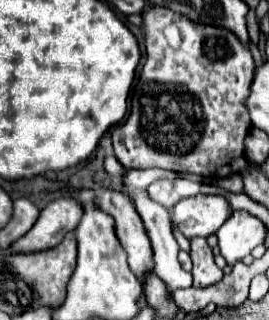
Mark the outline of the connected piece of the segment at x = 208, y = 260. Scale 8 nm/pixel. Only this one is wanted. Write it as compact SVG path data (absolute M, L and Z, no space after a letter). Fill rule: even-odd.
M191 238L191 250L189 256L193 260L193 286L209 286L223 278L223 270L215 266L213 252L205 238Z

